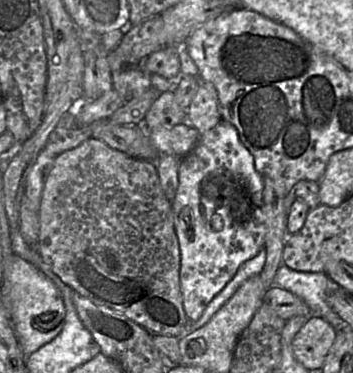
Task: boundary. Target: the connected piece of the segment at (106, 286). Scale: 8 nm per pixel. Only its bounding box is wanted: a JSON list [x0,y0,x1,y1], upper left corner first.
[37,137,191,338]

